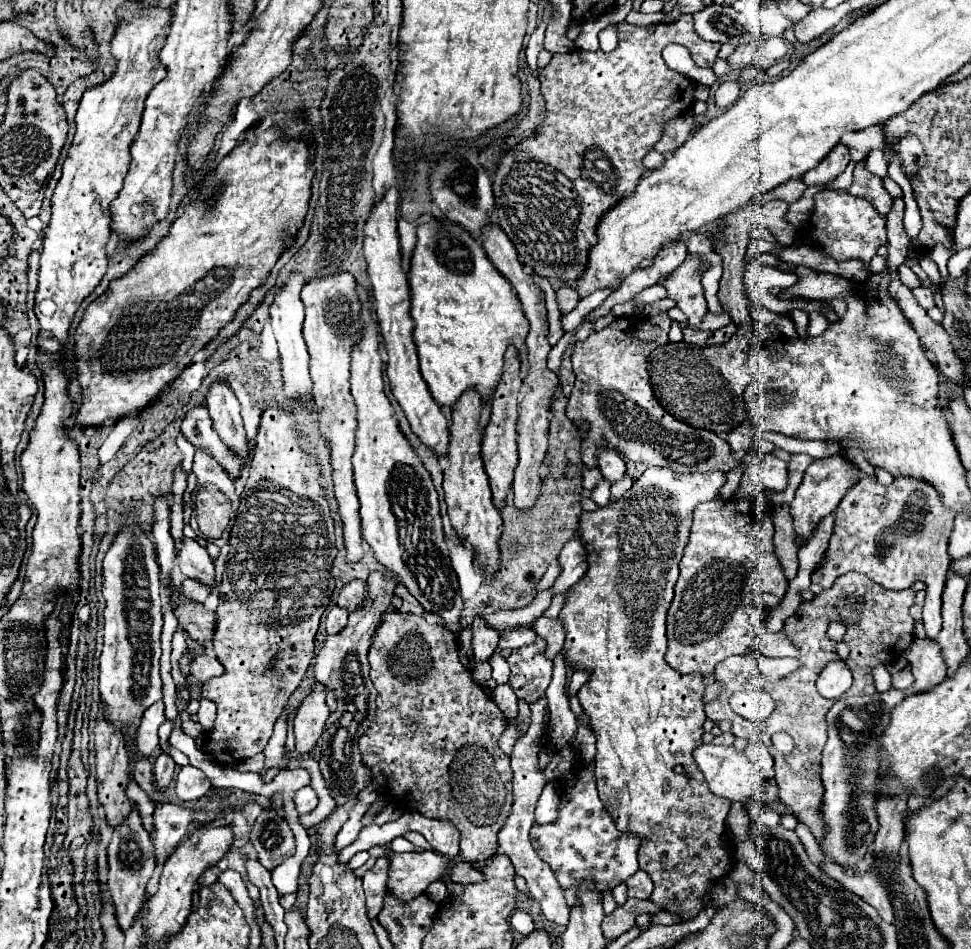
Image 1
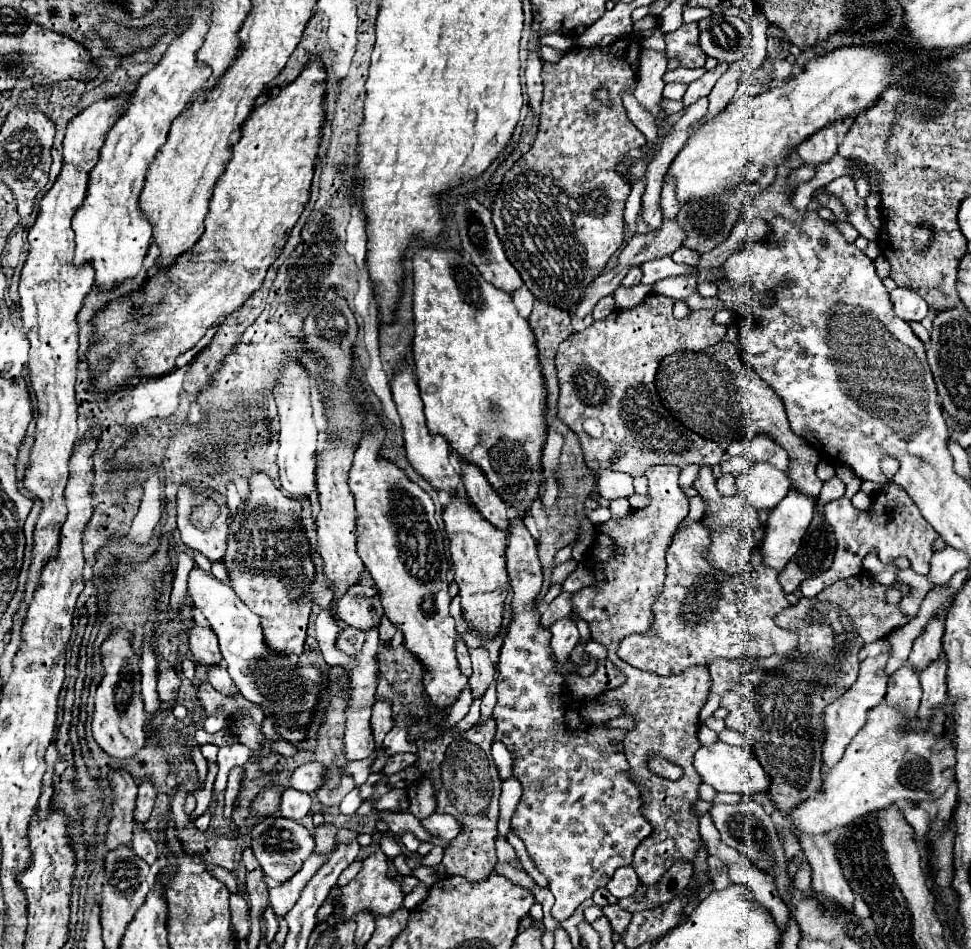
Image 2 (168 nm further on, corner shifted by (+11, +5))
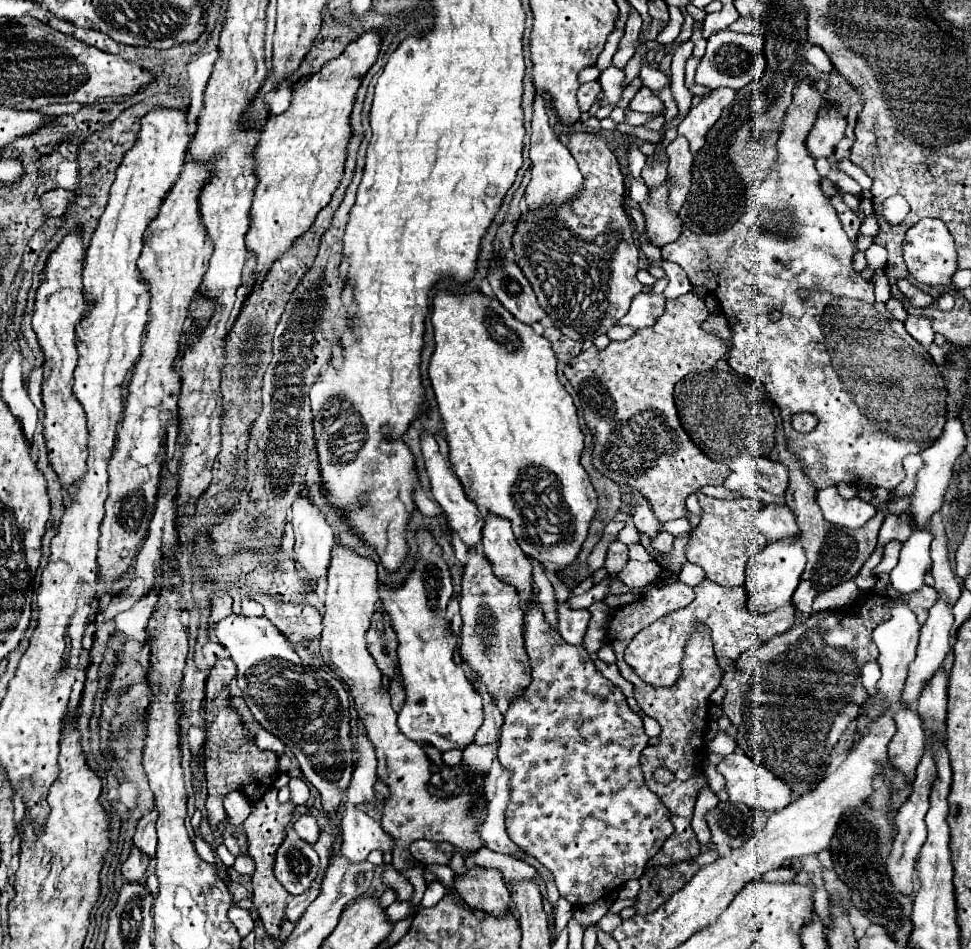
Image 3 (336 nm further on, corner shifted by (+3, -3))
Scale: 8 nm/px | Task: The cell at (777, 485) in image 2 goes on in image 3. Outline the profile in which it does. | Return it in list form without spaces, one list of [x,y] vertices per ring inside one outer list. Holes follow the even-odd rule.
[[[767,505],[763,511],[759,511],[759,515],[755,517],[755,529],[767,541],[783,541],[797,537],[797,523],[793,523],[793,515],[785,505]]]

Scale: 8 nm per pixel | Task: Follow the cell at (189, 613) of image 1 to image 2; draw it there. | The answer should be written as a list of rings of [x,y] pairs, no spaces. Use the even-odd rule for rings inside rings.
[[[193,623],[193,627],[187,629],[189,635],[189,649],[193,653],[193,661],[215,665],[221,659],[217,635],[213,635],[211,627],[203,627],[199,623]]]

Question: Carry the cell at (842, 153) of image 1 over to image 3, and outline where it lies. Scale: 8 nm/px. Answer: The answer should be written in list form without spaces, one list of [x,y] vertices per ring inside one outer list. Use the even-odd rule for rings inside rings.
[[[825,101],[825,105],[817,113],[817,121],[807,137],[807,149],[813,159],[829,157],[835,151],[835,145],[845,135],[845,115],[841,113],[841,105],[835,101]]]

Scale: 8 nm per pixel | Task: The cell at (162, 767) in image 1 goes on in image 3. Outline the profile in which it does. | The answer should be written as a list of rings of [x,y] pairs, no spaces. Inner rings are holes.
[[[149,811],[137,825],[133,843],[139,847],[149,859],[155,857],[155,847],[157,847],[157,835],[155,835],[155,821],[157,821],[157,811]]]

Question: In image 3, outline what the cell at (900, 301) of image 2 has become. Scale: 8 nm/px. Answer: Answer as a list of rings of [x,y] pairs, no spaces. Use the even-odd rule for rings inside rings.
[[[909,317],[909,319],[905,321],[905,329],[907,329],[909,335],[911,335],[915,341],[919,341],[923,347],[929,347],[929,345],[933,343],[935,333],[933,333],[931,323],[929,323],[927,319],[923,319],[923,317]]]

